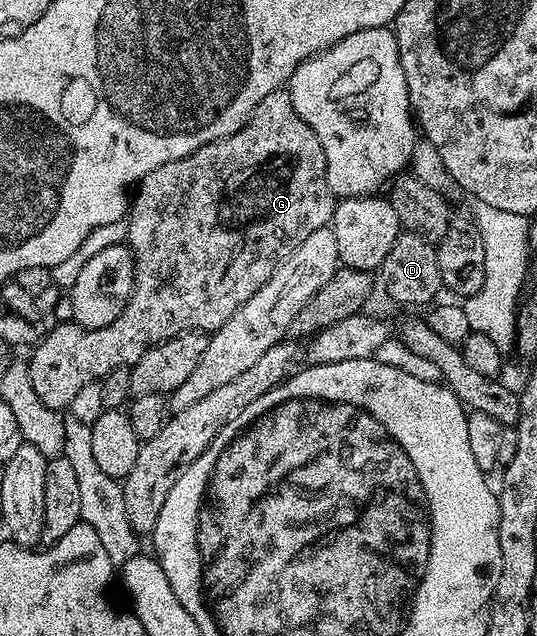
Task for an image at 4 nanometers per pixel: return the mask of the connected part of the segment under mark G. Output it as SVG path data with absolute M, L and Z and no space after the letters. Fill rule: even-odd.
M284 88L275 90L271 95L267 95L267 99L263 99L263 103L259 103L259 107L255 107L249 121L239 131L235 131L235 135L224 137L222 141L212 141L183 159L175 159L171 163L155 167L155 171L151 171L136 186L127 209L127 248L133 255L133 290L127 299L127 307L123 307L123 311L109 325L98 329L81 329L79 332L78 326L73 323L54 324L46 332L45 338L32 346L30 353L33 354L27 357L31 387L35 387L35 395L39 395L39 399L47 407L58 411L68 410L71 399L75 399L76 393L87 383L97 381L116 369L131 367L152 345L180 333L196 331L212 334L214 329L223 327L223 323L227 323L227 319L231 319L231 315L235 315L235 311L239 311L239 307L243 307L243 303L247 303L247 299L251 299L251 295L255 295L255 291L259 291L259 287L263 287L263 283L271 279L271 275L281 266L281 262L292 255L295 247L299 247L299 243L303 243L307 235L326 228L332 222L334 204L333 192L325 178L325 156L319 143L319 135L315 135L315 131L311 131L311 127L307 127L307 123L299 119L299 111L295 111L288 92Z

